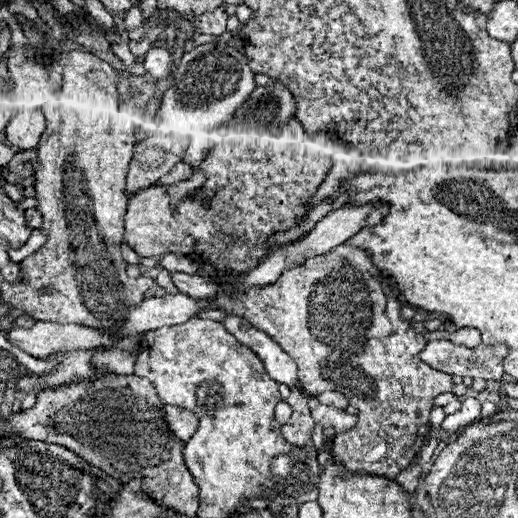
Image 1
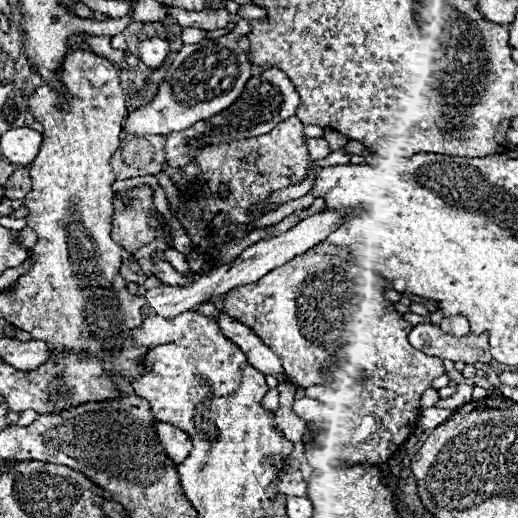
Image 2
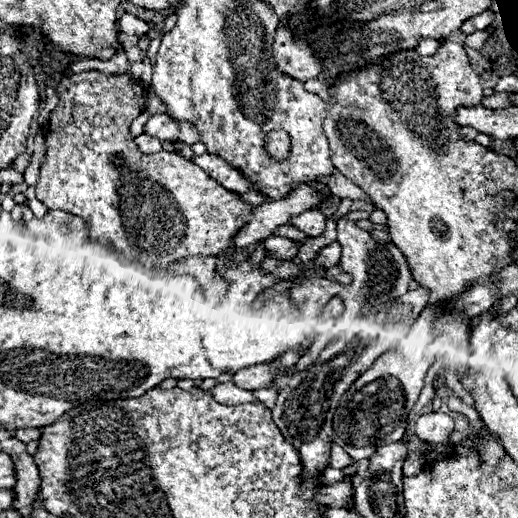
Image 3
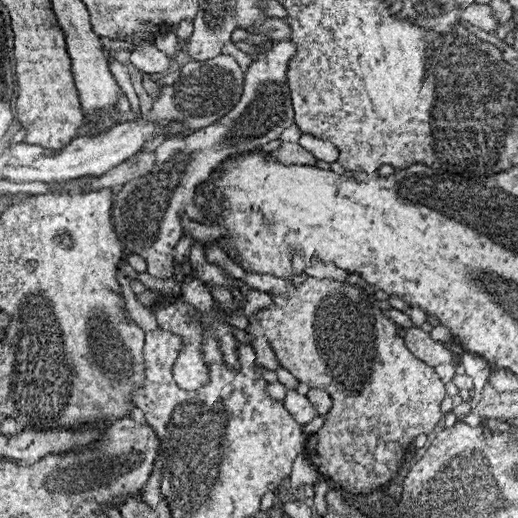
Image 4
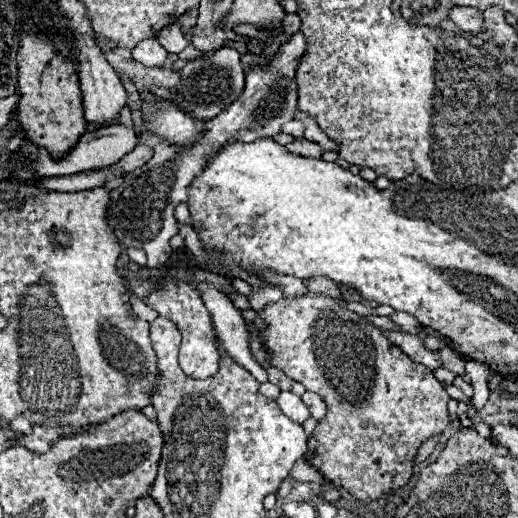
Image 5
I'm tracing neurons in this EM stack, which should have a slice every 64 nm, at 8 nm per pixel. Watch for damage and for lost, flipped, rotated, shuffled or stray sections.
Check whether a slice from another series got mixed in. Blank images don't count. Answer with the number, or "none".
none

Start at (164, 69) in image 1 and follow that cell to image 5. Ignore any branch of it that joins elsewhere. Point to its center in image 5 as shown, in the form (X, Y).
(149, 53)

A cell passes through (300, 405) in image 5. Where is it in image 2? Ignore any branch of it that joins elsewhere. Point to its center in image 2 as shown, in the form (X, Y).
(312, 410)

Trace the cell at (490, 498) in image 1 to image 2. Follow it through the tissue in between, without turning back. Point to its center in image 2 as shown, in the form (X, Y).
(509, 470)

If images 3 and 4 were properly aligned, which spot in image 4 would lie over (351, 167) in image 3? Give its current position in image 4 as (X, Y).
(128, 327)

